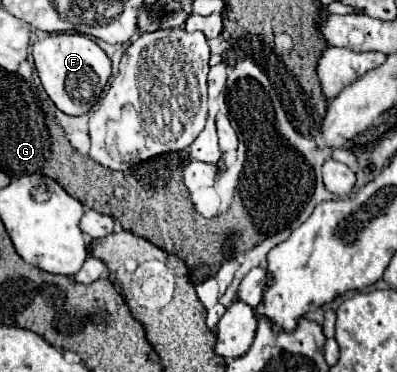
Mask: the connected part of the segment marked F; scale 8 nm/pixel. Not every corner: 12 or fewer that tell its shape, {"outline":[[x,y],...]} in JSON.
{"outline":[[50,33],[32,45],[44,91],[84,115],[110,77],[86,35]]}

